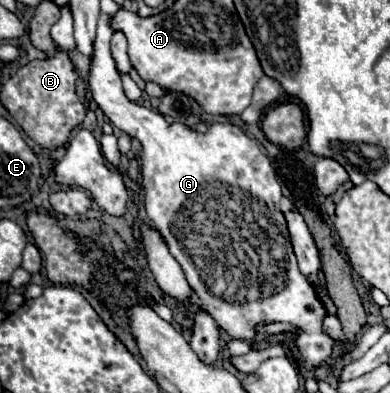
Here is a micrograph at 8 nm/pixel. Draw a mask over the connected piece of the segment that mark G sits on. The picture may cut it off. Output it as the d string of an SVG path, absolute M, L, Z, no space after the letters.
M101 36L99 42L95 40L87 84L91 98L109 118L109 122L141 142L141 174L147 214L153 220L155 230L165 240L173 258L181 264L189 286L201 298L203 306L215 318L215 322L229 336L241 340L249 340L253 336L253 326L257 322L293 322L301 326L303 342L299 346L299 352L305 360L305 366L319 366L327 362L325 356L331 356L333 348L333 340L321 332L321 322L327 312L315 296L311 284L307 284L307 280L303 280L303 274L297 270L287 224L279 210L281 186L277 182L278 175L261 150L259 142L249 138L241 126L231 122L215 122L205 134L185 128L181 122L167 124L159 112L127 100L105 36Z

